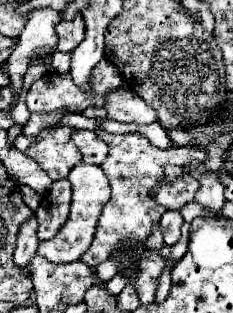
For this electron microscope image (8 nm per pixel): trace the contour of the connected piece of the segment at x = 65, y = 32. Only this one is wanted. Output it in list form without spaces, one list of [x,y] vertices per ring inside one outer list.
[[[74,19],[72,23],[62,21],[60,27],[56,27],[58,33],[58,51],[72,51],[76,49],[84,39],[84,19]]]

